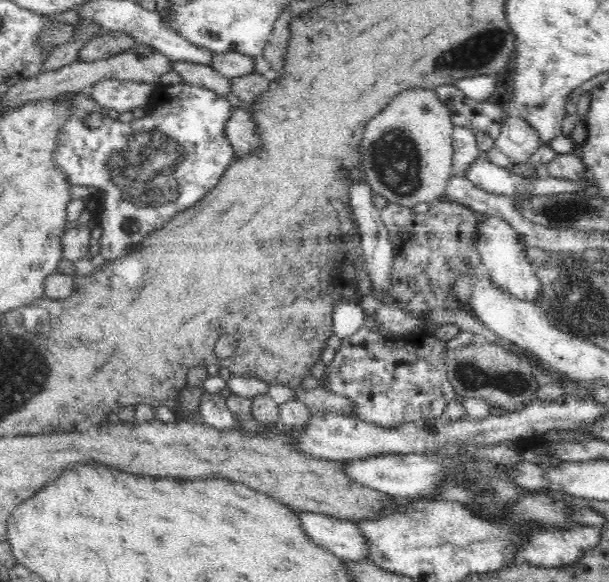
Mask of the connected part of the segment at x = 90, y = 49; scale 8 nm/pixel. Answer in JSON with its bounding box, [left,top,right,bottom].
[77,30,140,62]

